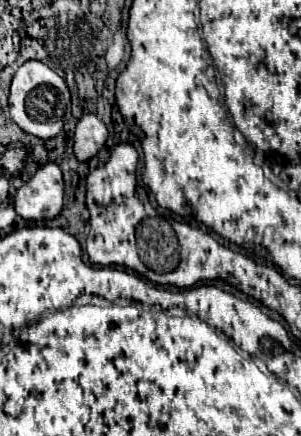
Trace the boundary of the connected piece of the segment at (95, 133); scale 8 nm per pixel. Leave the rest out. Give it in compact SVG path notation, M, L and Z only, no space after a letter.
M94 114L82 116L74 134L76 158L80 162L88 162L106 144L106 138L108 138L108 130L102 120L98 120Z

